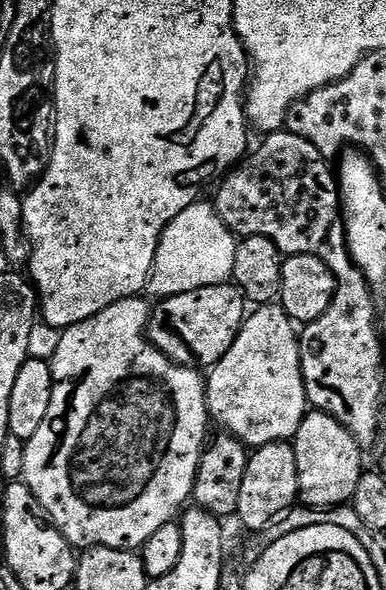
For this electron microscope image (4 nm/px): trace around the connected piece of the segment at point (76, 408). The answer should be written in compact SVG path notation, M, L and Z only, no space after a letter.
M131 297L121 299L119 303L111 303L108 309L104 309L88 321L77 323L75 327L65 328L61 332L62 340L54 351L54 359L52 358L54 388L52 405L48 405L48 417L44 417L44 425L40 425L36 437L25 440L26 452L22 479L30 486L32 493L36 493L50 522L71 545L78 549L95 545L127 549L141 548L142 544L148 541L148 537L152 537L152 533L160 529L160 525L171 522L187 506L188 500L194 493L196 469L200 465L200 457L208 442L206 426L211 426L212 423L210 410L206 407L206 381L201 370L190 365L173 363L167 355L160 353L160 349L154 347L148 338L151 314L151 304L146 304L142 297Z

